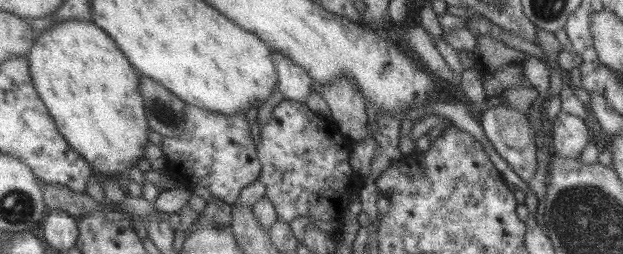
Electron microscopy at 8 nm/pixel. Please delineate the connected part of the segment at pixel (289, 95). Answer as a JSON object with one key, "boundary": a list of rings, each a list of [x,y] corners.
{"boundary":[[[272,50],[272,58],[276,62],[277,83],[276,88],[286,100],[302,102],[310,94],[310,83],[313,80],[286,56]]]}

